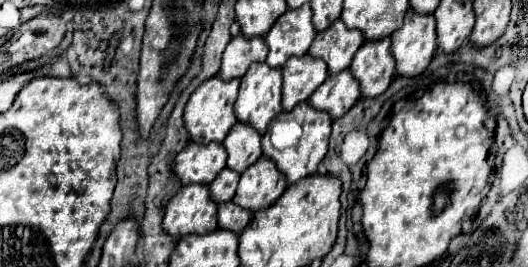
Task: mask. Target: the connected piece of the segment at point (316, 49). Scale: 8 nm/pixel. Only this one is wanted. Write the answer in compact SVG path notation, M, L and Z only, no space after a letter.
M339 19L327 31L317 33L313 45L309 47L309 55L315 59L323 59L329 67L329 75L337 75L349 69L353 55L363 45L361 31L347 29Z

